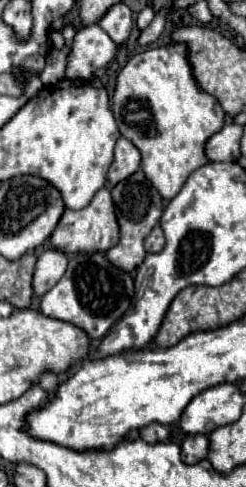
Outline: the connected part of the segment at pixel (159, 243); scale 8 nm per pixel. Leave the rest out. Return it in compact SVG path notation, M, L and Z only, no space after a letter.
M156 225L156 227L150 231L150 235L146 237L144 247L146 247L148 253L160 253L160 251L164 249L164 233L162 233L162 229L160 229L158 225Z

